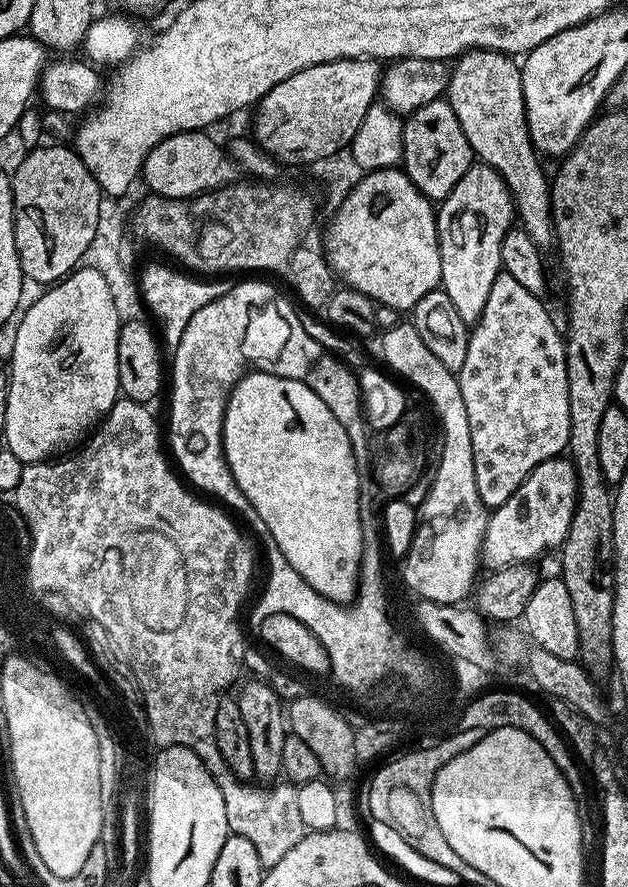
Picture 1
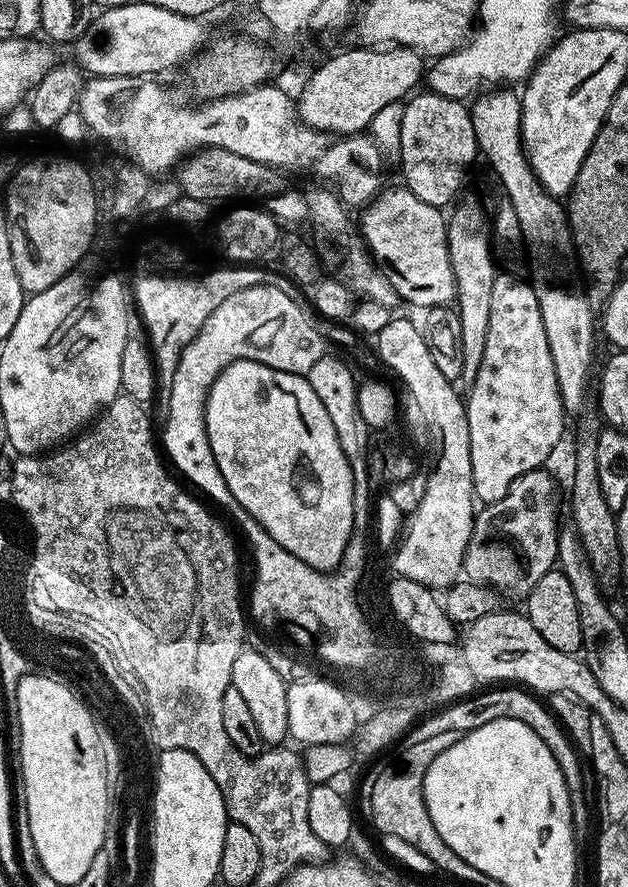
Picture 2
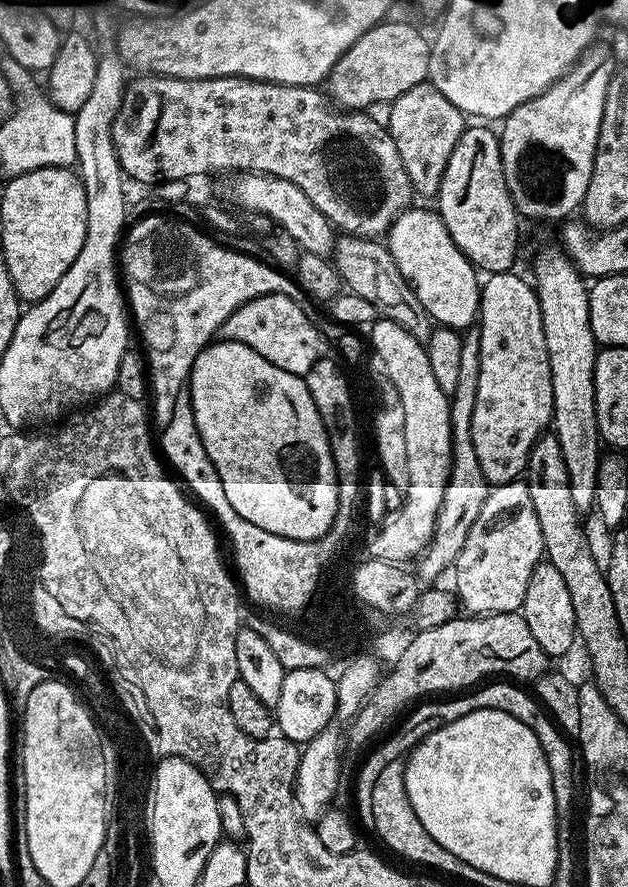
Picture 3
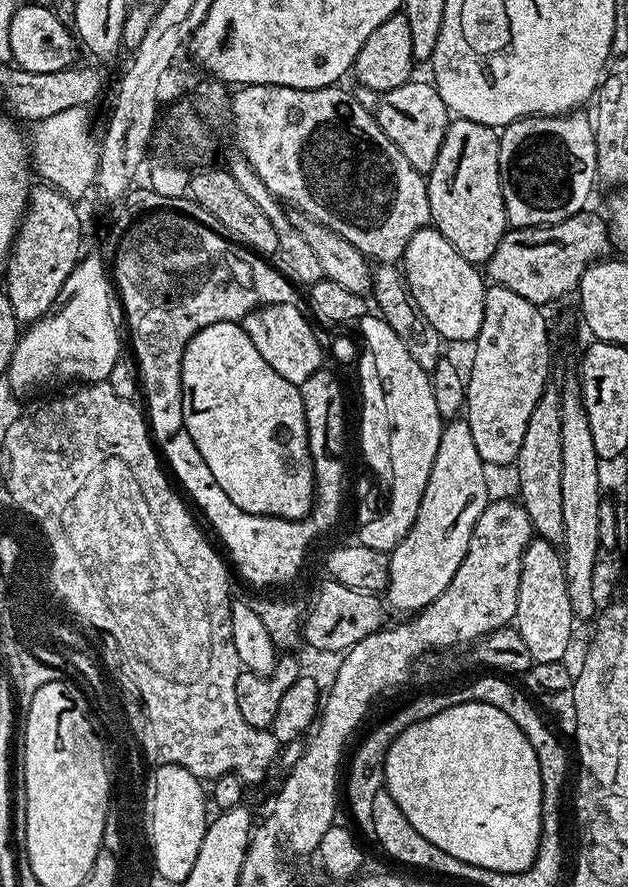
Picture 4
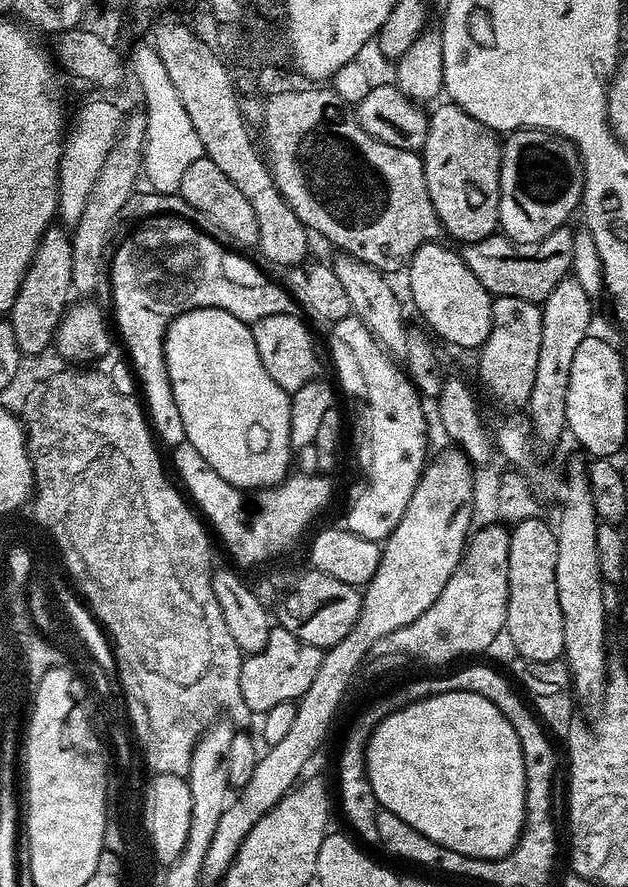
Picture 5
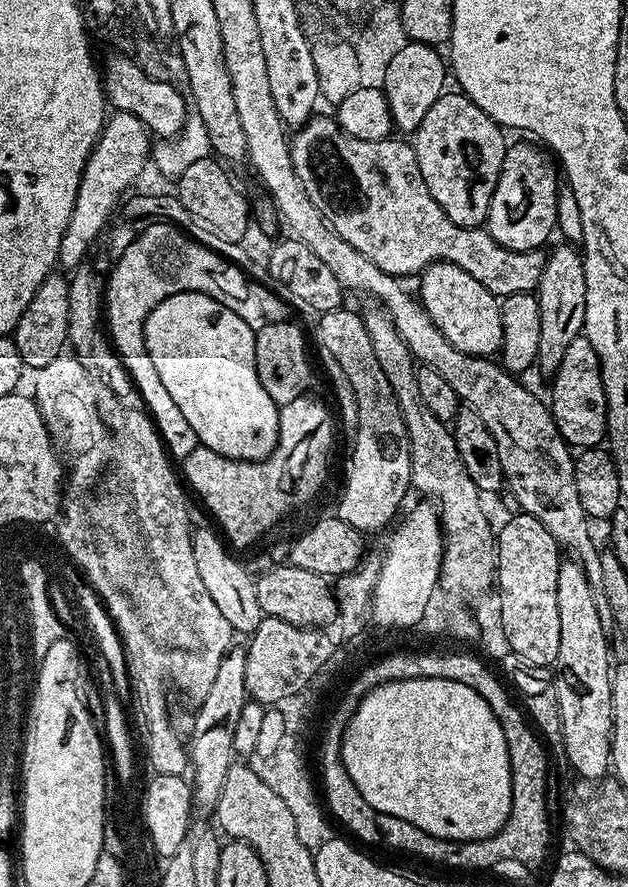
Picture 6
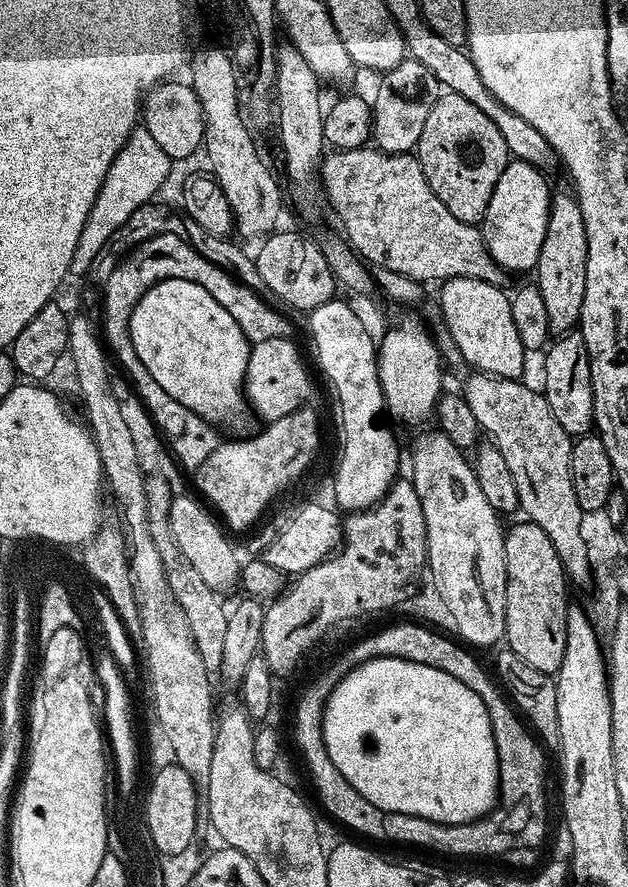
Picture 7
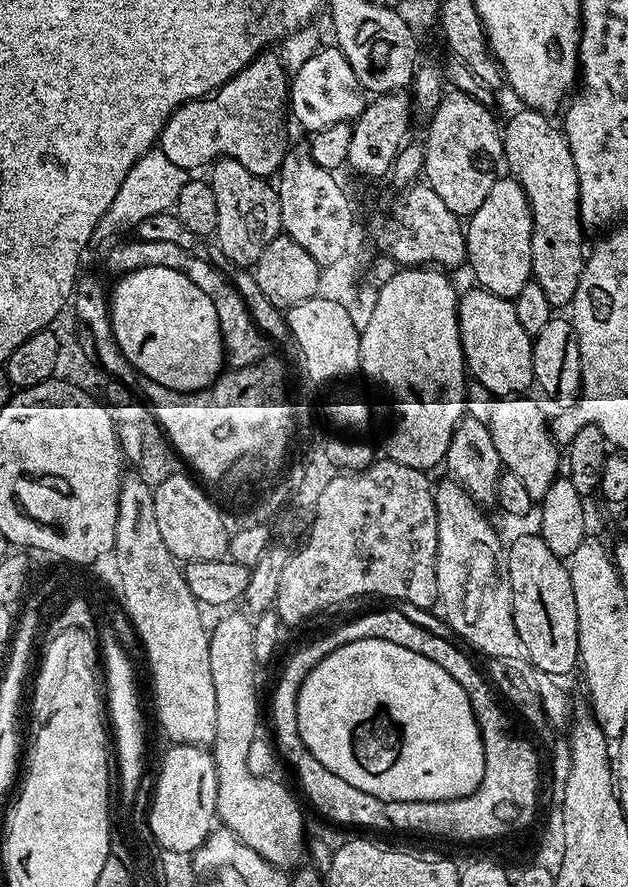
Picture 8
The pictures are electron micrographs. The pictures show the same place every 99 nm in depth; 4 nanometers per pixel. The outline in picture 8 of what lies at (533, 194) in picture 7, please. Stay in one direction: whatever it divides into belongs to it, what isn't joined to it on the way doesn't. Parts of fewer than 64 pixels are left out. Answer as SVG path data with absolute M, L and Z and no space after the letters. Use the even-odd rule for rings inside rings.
M501 178L494 182L490 194L486 194L486 202L482 202L482 206L478 206L478 210L474 210L472 216L466 220L466 239L468 242L468 254L466 257L467 267L472 267L472 272L476 275L475 283L479 287L484 288L487 292L493 292L499 296L514 298L518 294L518 290L522 290L522 286L526 286L532 280L532 259L530 258L530 242L532 241L532 211L528 205L526 194L522 190L522 186L514 178Z

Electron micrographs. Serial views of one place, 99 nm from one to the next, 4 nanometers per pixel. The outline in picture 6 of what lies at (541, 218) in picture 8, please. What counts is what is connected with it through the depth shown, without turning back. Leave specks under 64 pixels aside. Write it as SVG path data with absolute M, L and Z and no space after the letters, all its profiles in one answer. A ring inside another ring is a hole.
M560 242L556 249L548 252L548 261L542 270L542 278L534 295L542 318L536 364L542 371L548 372L547 374L555 374L566 354L566 346L570 346L574 338L582 335L586 318L584 257L573 245Z

